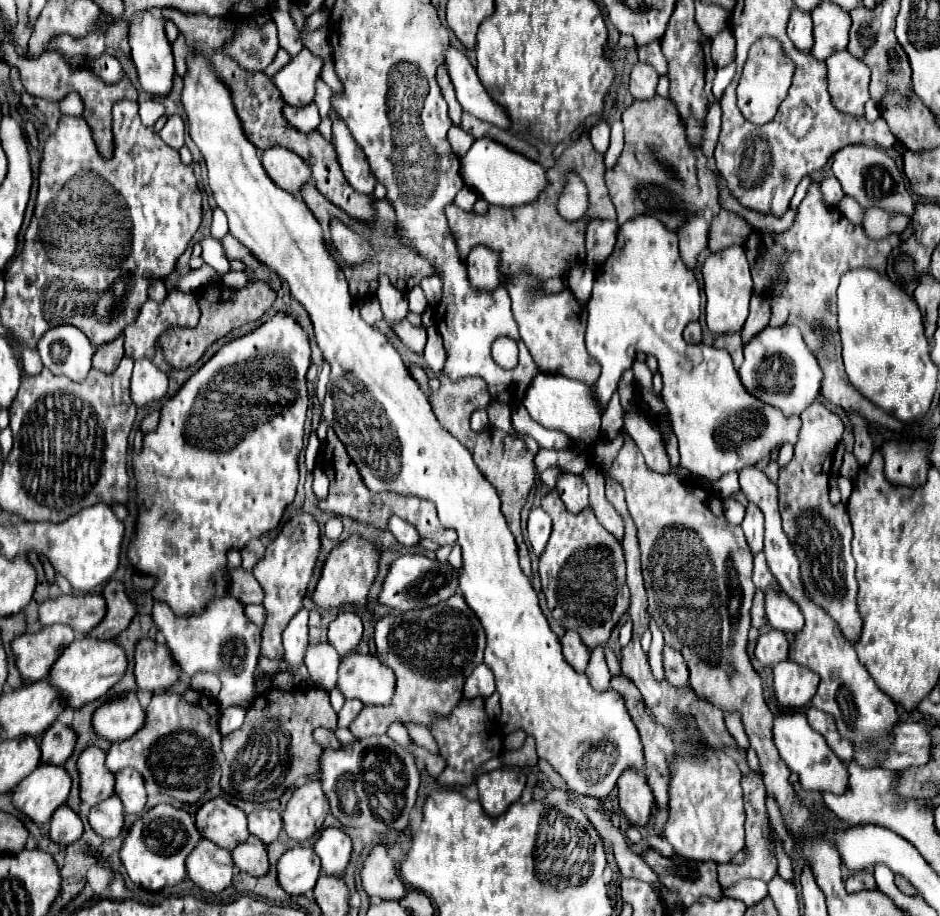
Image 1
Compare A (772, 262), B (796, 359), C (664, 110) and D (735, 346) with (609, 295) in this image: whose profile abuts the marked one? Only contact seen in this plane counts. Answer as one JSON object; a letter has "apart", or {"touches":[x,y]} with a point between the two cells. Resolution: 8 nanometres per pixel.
{"A":"apart","B":{"touches":[761,400]},"C":{"touches":[650,216]},"D":{"touches":[728,354]}}

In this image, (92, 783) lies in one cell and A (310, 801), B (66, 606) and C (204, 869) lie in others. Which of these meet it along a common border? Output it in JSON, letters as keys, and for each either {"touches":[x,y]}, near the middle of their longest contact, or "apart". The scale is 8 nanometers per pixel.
{"A":"apart","B":"apart","C":"apart"}

